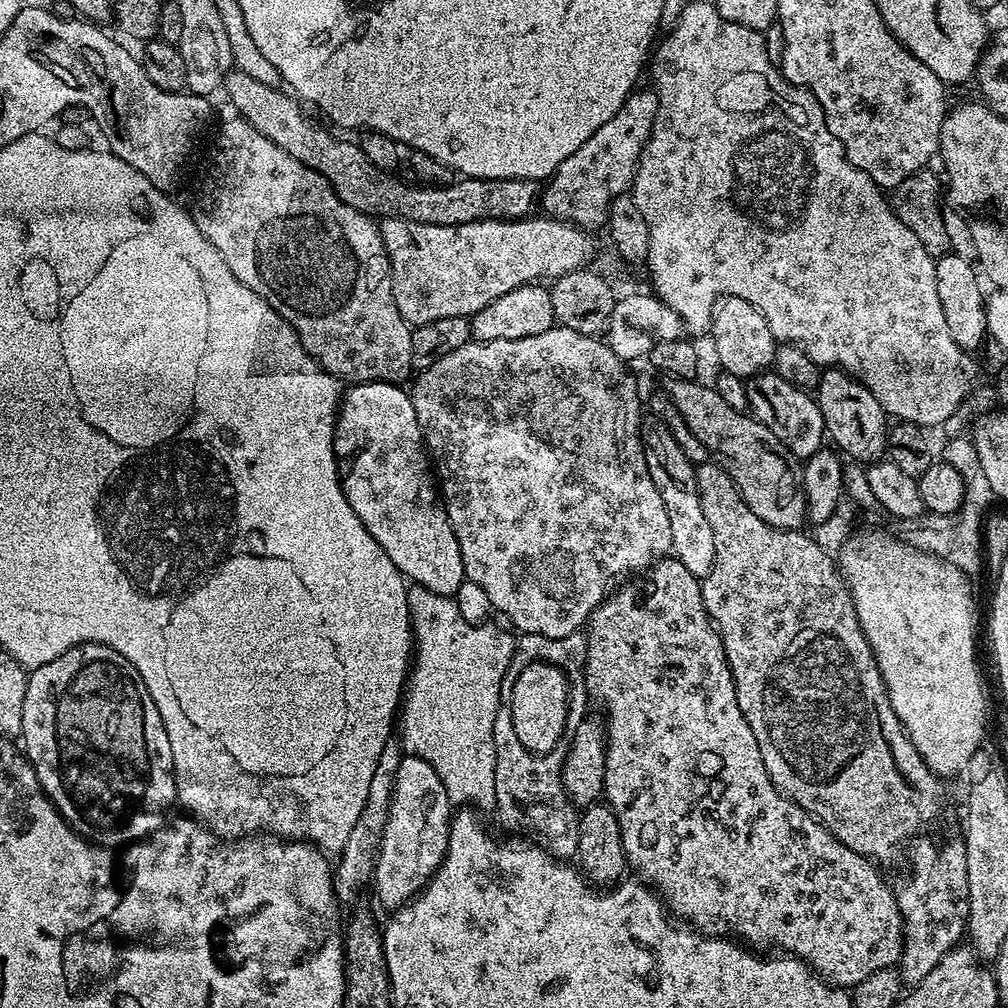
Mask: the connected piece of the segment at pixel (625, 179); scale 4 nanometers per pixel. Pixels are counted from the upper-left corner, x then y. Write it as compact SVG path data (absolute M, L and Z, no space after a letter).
M633 91L622 110L618 110L610 122L598 126L598 130L594 130L594 134L590 134L590 138L586 138L586 142L582 142L582 146L578 146L578 150L574 150L547 181L542 204L548 207L545 208L547 215L553 220L563 220L585 230L603 229L607 225L610 202L621 195L636 176L636 164L644 153L658 114L655 91L640 91Z

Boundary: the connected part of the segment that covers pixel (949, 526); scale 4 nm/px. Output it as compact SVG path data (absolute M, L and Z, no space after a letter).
M966 500L959 512L950 515L934 515L925 512L918 518L899 520L895 523L894 532L897 539L903 541L904 544L912 545L924 553L932 553L936 557L941 557L951 565L958 566L969 576L974 576L984 566L983 525L985 512L983 512L982 503Z

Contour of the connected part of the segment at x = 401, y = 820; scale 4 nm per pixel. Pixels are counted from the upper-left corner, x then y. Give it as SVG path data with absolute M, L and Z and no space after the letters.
M401 755L396 788L392 791L392 806L386 820L386 830L380 843L380 854L376 859L374 873L376 896L388 910L398 909L420 895L434 873L439 870L440 863L446 858L453 815L454 805L448 799L442 778L438 778L438 770L434 770L434 766L430 766L430 762L420 756Z

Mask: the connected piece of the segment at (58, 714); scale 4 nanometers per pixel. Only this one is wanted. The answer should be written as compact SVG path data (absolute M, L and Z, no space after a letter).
M76 644L66 654L58 654L54 662L46 662L42 666L28 672L26 686L26 702L22 702L22 726L20 727L22 751L28 758L29 764L36 771L38 782L43 786L48 799L60 812L60 816L81 836L101 846L127 846L137 840L146 840L159 828L165 827L164 815L171 810L176 799L176 771L174 770L174 754L170 754L170 738L166 734L166 726L162 722L162 714L158 714L158 706L138 670L118 650L105 644Z

